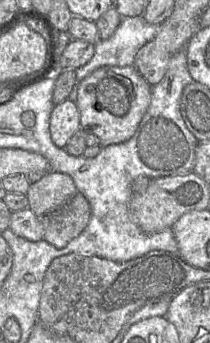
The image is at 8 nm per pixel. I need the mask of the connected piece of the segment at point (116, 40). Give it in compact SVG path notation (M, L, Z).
M143 17L123 18L109 39L95 43L90 61L75 70L76 82L68 99L76 104L79 84L94 70L101 67L134 66L137 52L155 37L158 27L147 23Z

